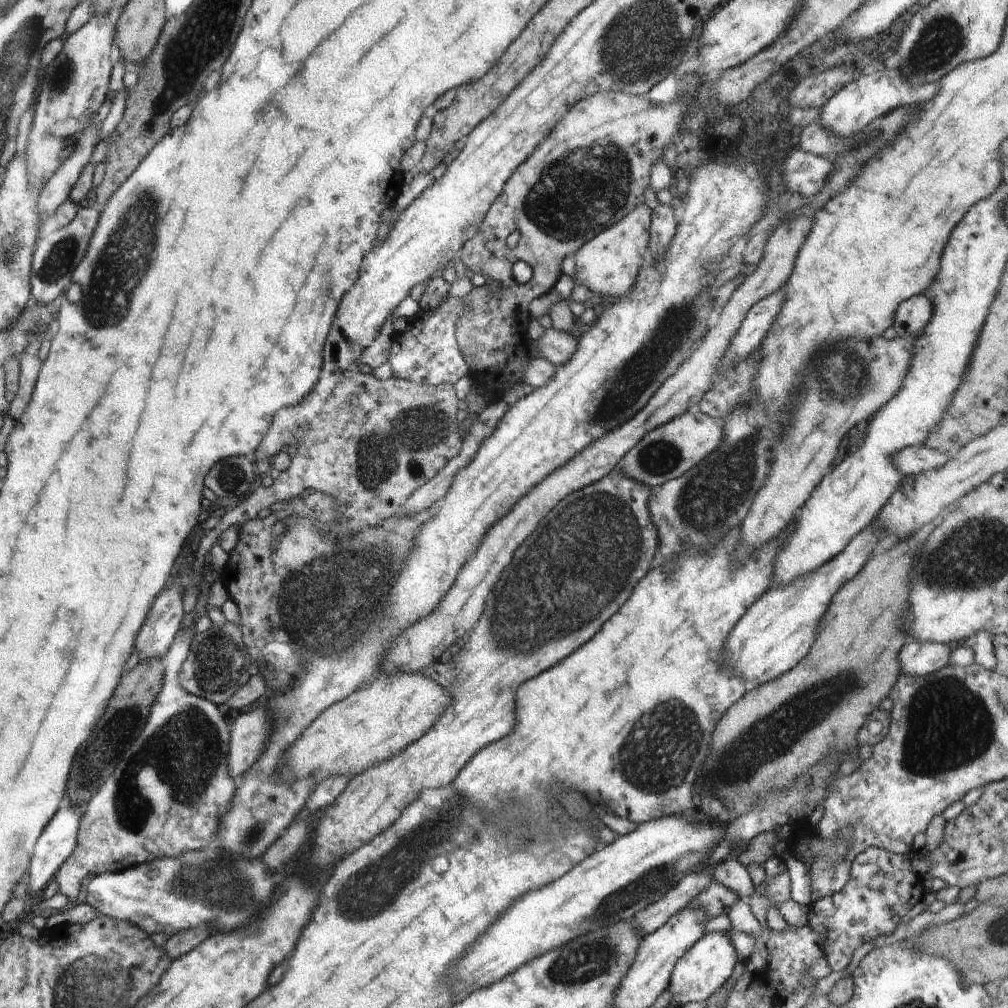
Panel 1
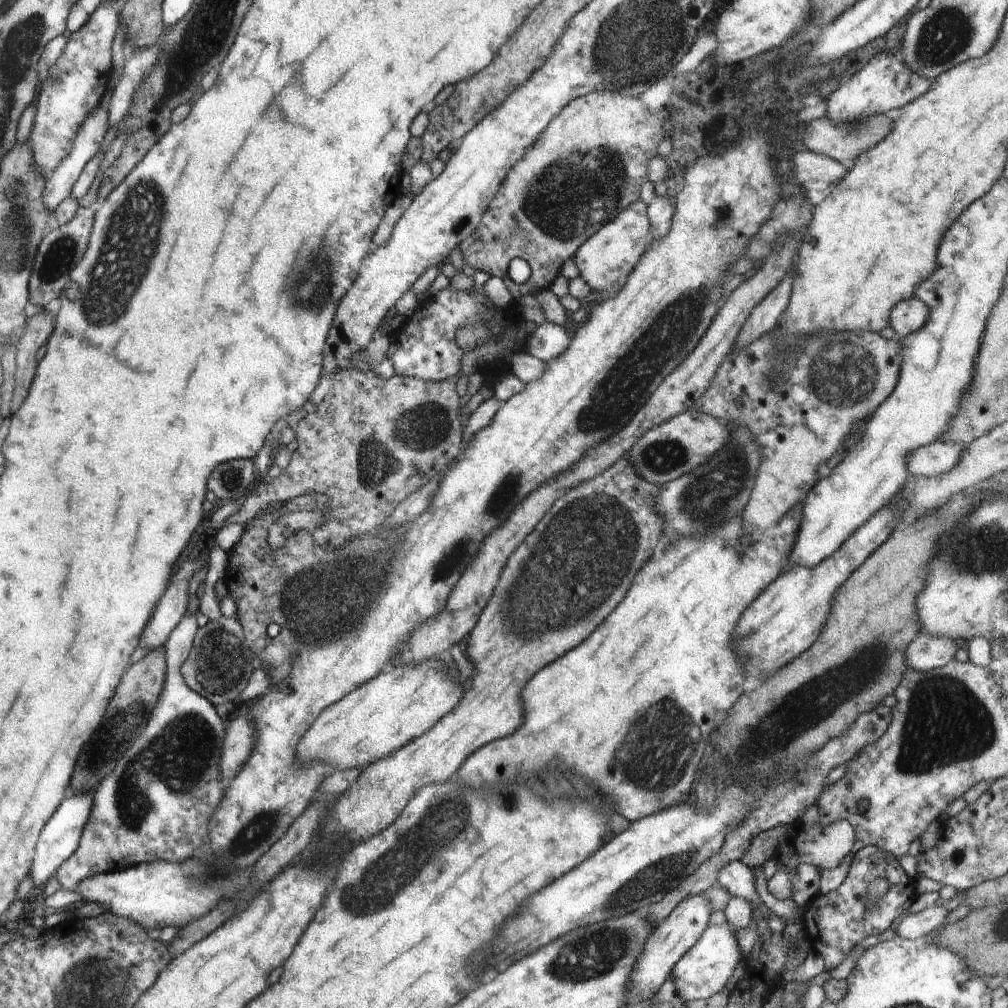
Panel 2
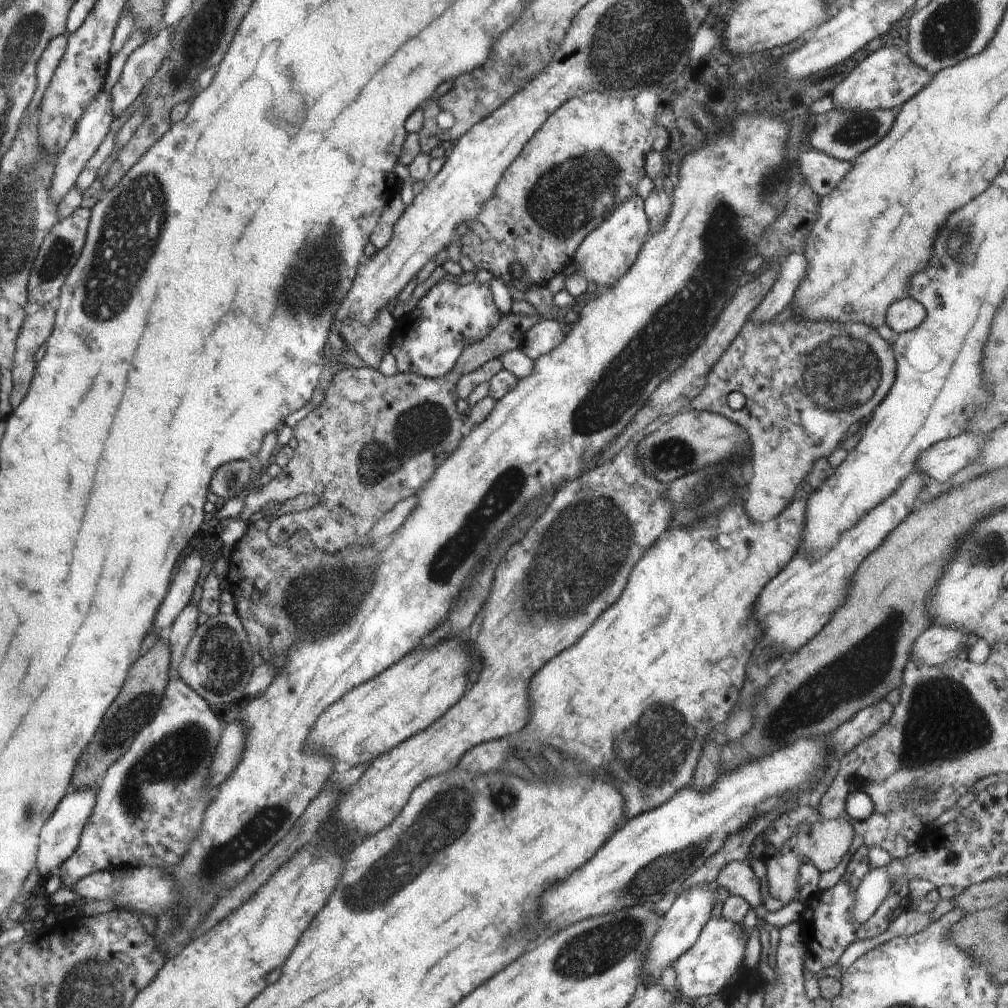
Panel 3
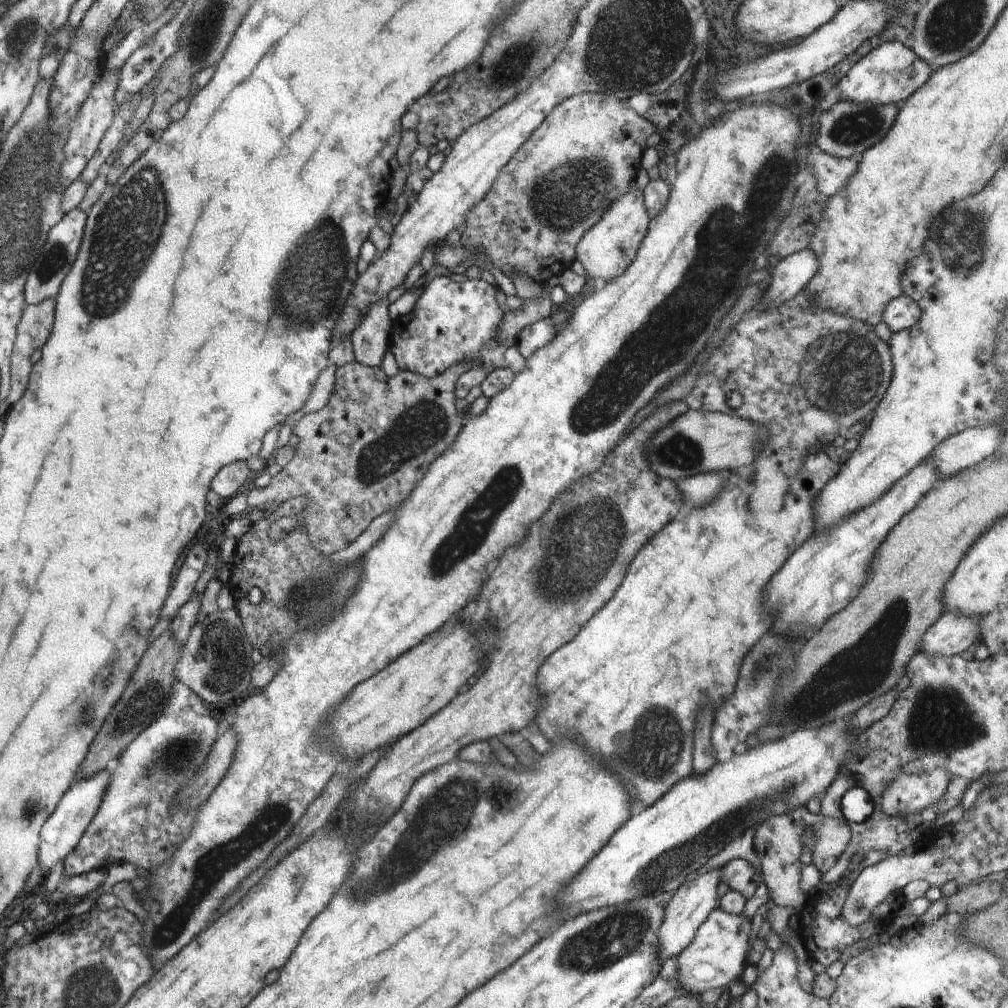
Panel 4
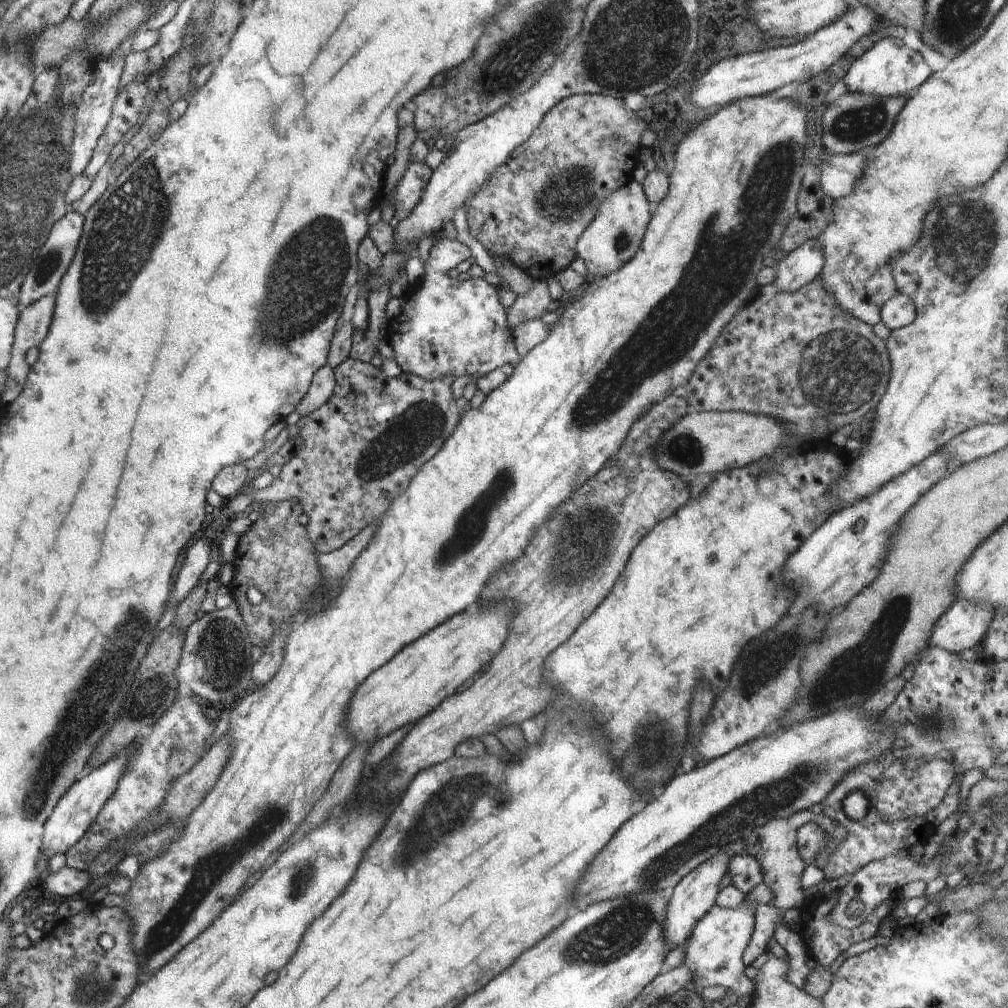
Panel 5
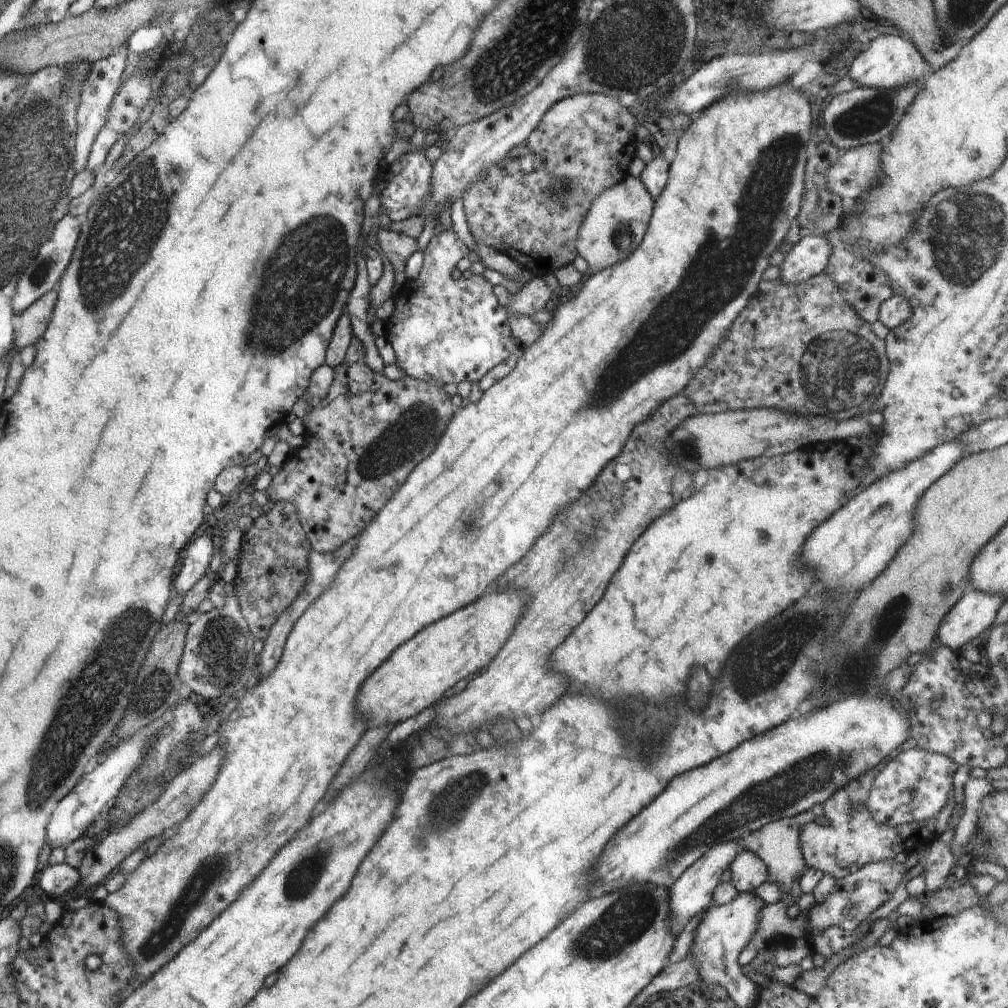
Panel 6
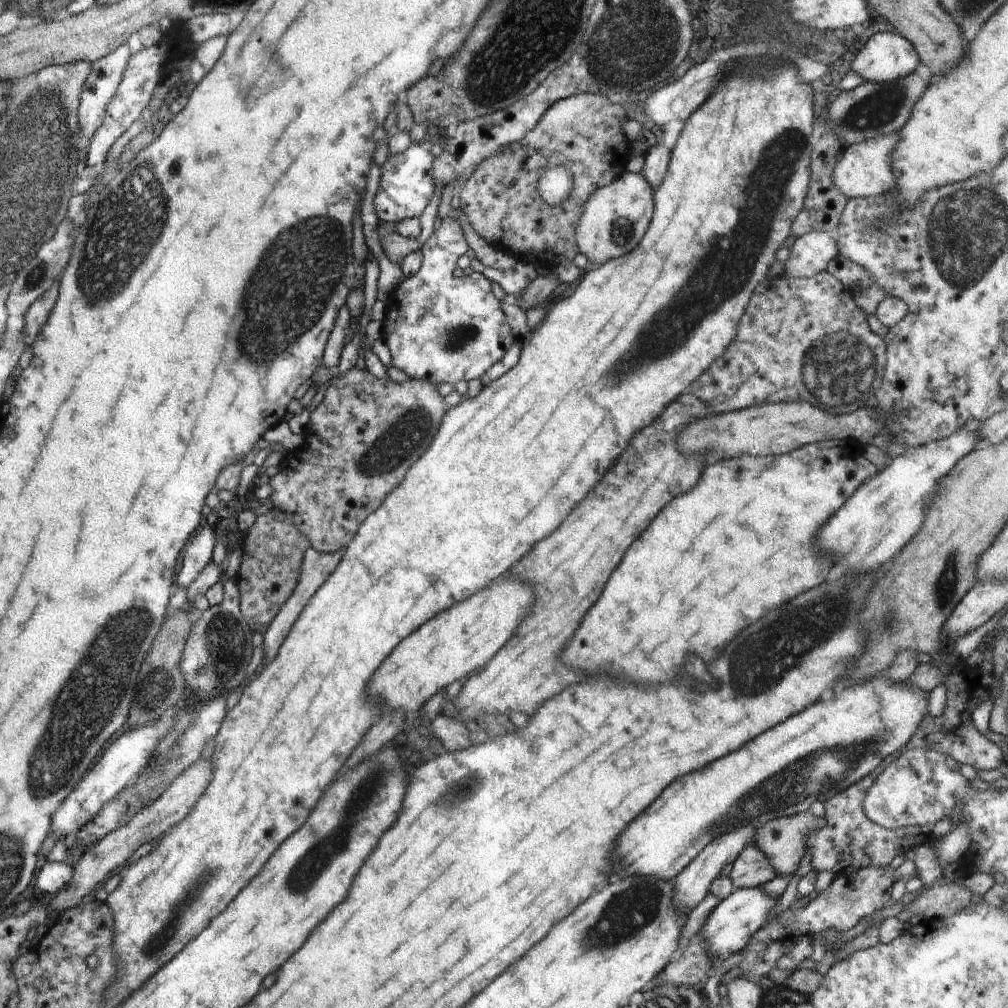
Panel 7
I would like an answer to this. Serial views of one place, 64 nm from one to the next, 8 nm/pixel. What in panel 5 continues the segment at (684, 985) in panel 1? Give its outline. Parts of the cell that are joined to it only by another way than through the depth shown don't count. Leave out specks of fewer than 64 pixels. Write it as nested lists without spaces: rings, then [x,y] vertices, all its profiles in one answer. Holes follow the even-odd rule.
[[[740,903],[736,908],[714,905],[693,928],[685,946],[684,964],[691,970],[691,986],[724,986],[738,996],[753,996],[754,983],[744,975],[743,954],[755,927],[755,907]]]

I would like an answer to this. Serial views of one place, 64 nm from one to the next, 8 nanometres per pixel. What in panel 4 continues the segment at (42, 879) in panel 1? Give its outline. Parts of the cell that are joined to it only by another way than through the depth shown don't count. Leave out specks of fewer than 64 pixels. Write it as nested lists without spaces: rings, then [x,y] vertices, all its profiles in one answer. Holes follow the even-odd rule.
[[[106,768],[89,779],[82,778],[80,781],[74,781],[64,793],[54,812],[42,825],[40,848],[38,848],[39,866],[42,870],[50,870],[56,862],[62,862],[76,850],[81,836],[85,834],[89,824],[95,818],[110,782],[112,782],[112,772],[110,772],[110,768]]]

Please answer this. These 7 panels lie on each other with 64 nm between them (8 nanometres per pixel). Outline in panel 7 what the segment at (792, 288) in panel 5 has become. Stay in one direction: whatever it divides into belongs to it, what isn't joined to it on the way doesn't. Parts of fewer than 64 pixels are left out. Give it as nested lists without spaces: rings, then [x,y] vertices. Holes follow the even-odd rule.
[[[812,231],[799,236],[789,249],[790,255],[783,262],[784,274],[792,277],[813,277],[819,272],[826,271],[828,263],[838,255],[835,233],[826,231]]]

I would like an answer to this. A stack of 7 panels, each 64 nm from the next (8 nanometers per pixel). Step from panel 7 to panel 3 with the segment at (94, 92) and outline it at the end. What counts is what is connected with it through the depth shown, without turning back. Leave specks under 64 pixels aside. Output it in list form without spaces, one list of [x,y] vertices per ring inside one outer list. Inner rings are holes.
[[[102,90],[98,93],[97,98],[93,100],[93,103],[85,108],[84,115],[82,115],[80,122],[77,124],[76,134],[69,140],[65,150],[57,156],[52,186],[50,186],[49,191],[50,198],[52,198],[55,205],[75,186],[76,179],[84,168],[84,165],[88,162],[89,158],[92,158],[92,155],[98,150],[104,137],[109,133],[110,124],[112,124],[114,117],[111,107],[111,96],[108,96],[108,94]]]

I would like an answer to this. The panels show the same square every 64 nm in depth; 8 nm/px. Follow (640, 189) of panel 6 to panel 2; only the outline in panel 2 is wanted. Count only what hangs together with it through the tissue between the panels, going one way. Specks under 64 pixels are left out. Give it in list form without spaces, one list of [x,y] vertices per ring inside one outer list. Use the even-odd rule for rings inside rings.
[[[642,199],[637,200],[617,214],[614,220],[604,224],[574,253],[573,259],[579,270],[579,276],[590,285],[592,290],[598,292],[606,290],[614,297],[626,284],[629,274],[647,250],[650,229],[647,204]]]

